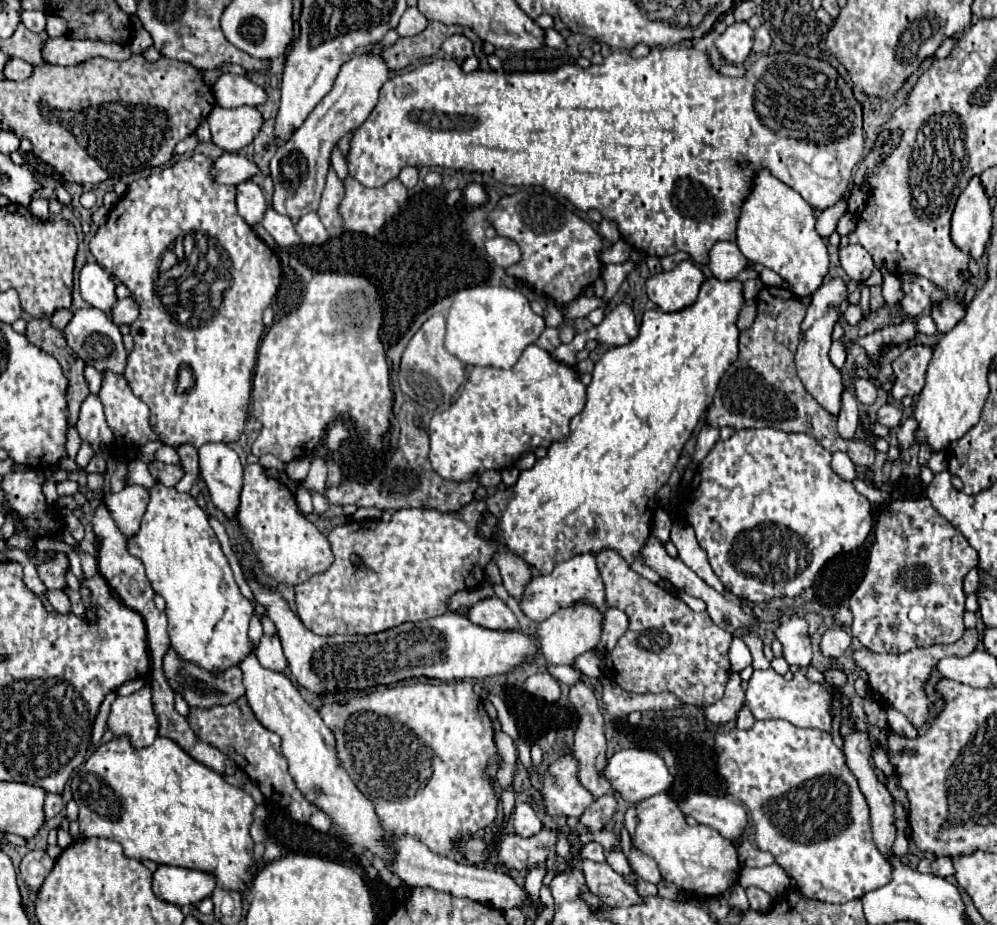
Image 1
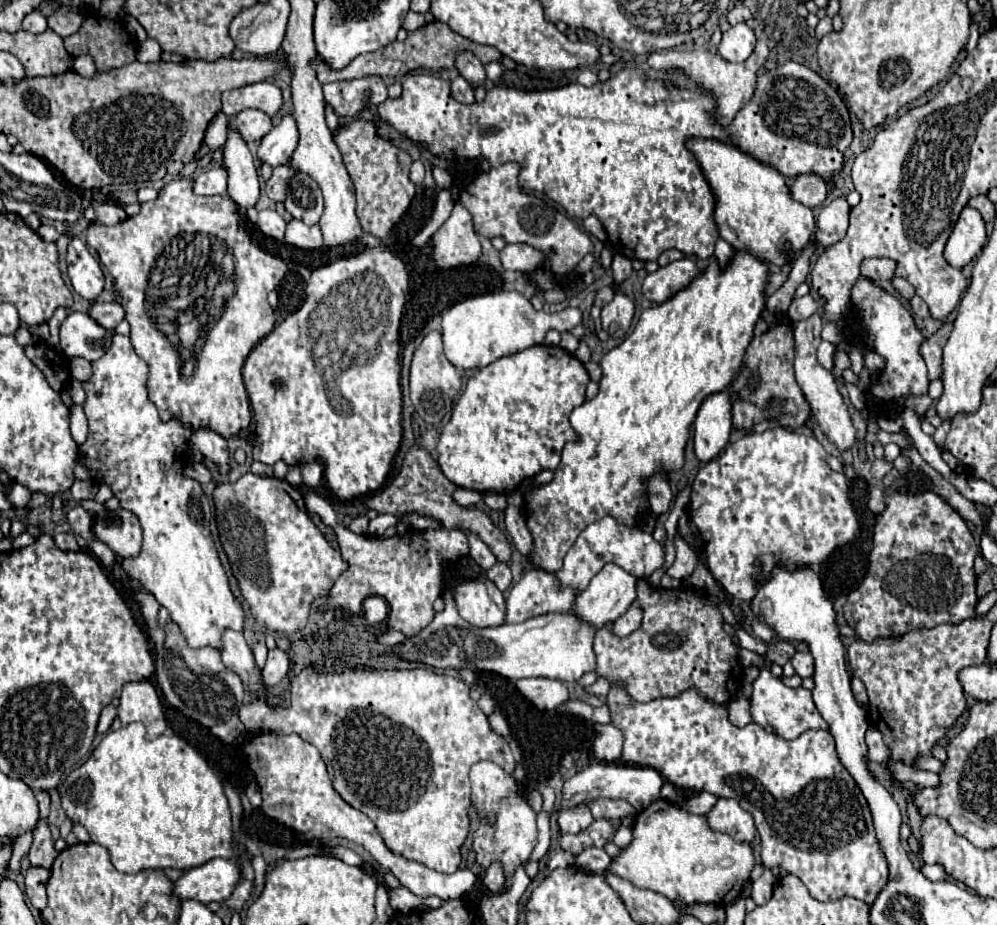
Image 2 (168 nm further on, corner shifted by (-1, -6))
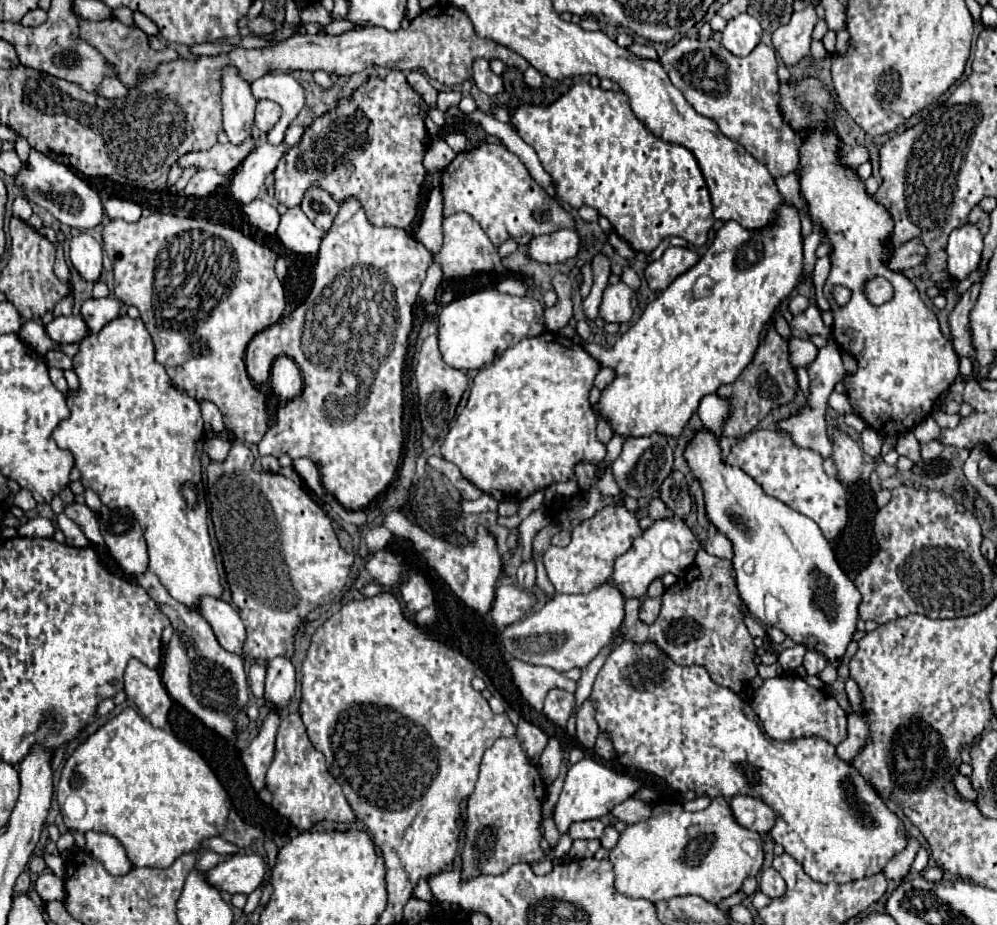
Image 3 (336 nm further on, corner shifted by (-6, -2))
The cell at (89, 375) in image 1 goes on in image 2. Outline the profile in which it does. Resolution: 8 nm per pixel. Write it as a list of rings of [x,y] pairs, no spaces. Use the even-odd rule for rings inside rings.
[[[73,358],[73,360],[69,362],[69,366],[71,366],[73,378],[77,378],[79,382],[89,382],[89,380],[91,380],[91,374],[93,374],[91,364],[85,362],[83,358]]]

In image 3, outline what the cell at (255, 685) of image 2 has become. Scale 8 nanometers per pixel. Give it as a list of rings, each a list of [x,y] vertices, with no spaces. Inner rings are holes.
[[[202,596],[196,604],[196,610],[212,626],[220,646],[242,656],[242,642],[246,638],[246,632],[238,612],[228,602],[212,596]]]

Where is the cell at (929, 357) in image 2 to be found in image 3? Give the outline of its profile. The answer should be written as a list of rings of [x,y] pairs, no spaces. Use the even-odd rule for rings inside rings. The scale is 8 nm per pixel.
[[[980,282],[972,284],[956,308],[950,312],[950,330],[954,338],[954,350],[958,356],[968,356],[972,350],[972,332],[970,332],[970,310],[974,308],[980,294]]]

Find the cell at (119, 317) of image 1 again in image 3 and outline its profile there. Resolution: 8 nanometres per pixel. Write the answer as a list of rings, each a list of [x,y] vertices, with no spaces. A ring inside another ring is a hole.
[[[90,298],[82,304],[80,308],[80,316],[84,318],[86,326],[88,326],[88,334],[98,334],[98,330],[102,330],[102,326],[106,326],[106,322],[118,318],[120,306],[116,298]]]

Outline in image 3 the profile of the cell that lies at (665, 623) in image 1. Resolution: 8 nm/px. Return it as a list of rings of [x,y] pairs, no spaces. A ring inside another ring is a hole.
[[[698,550],[694,559],[695,578],[692,582],[678,582],[664,592],[662,612],[652,626],[646,628],[620,628],[624,638],[634,642],[652,640],[682,666],[700,664],[706,666],[712,680],[732,692],[740,692],[758,670],[754,664],[754,642],[744,624],[742,602],[738,598],[734,570],[730,560]]]

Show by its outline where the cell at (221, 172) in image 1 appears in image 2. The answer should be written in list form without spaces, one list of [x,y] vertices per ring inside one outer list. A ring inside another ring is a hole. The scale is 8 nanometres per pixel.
[[[219,164],[207,168],[203,174],[195,178],[195,188],[193,188],[195,194],[201,194],[201,196],[221,194],[223,196],[225,190],[227,190],[227,170]]]

